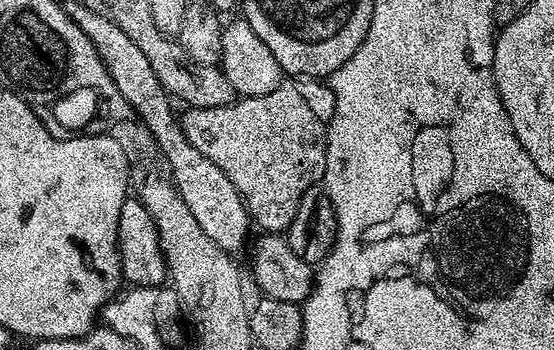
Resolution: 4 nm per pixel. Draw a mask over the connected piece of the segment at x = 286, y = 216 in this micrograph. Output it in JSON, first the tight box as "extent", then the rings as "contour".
{"extent":[180,78,327,235],"contour":[[[316,78],[282,80],[275,92],[254,98],[238,97],[223,108],[189,108],[180,115],[181,130],[211,160],[227,172],[235,184],[249,217],[258,231],[284,235],[299,212],[299,200],[307,188],[325,176],[327,122],[317,115],[305,94],[326,93],[324,81]]]}

